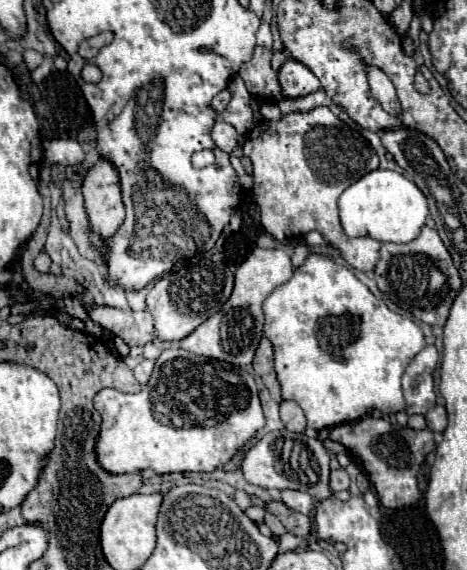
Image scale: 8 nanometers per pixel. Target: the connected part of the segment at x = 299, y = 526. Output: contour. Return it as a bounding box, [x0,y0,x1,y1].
[267,501,313,539]

